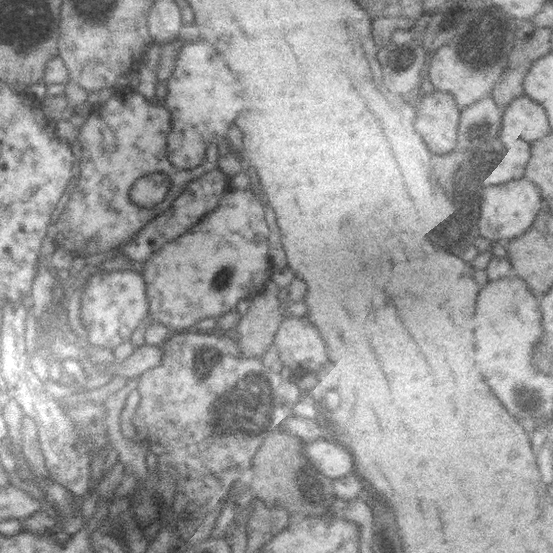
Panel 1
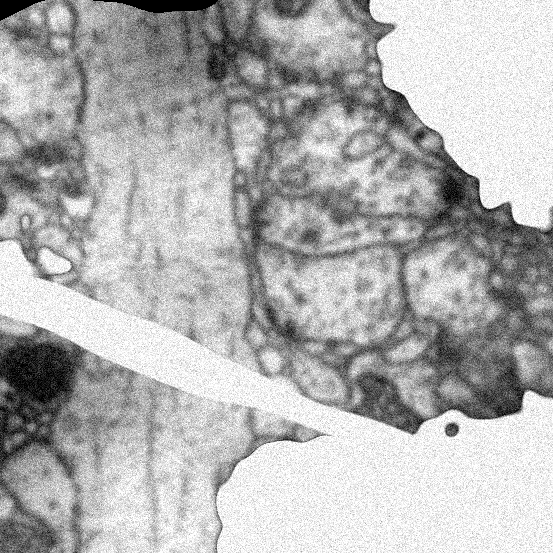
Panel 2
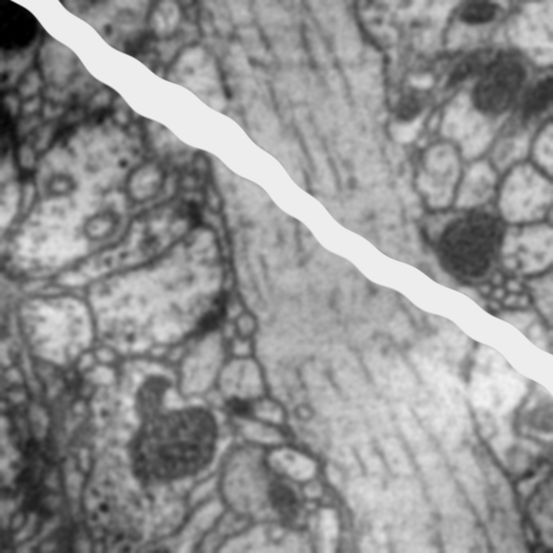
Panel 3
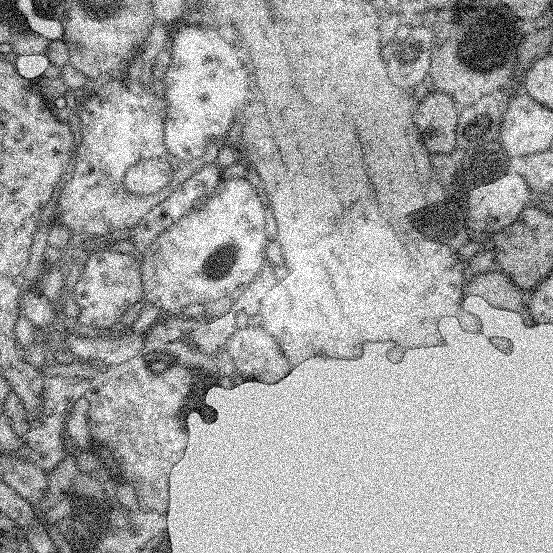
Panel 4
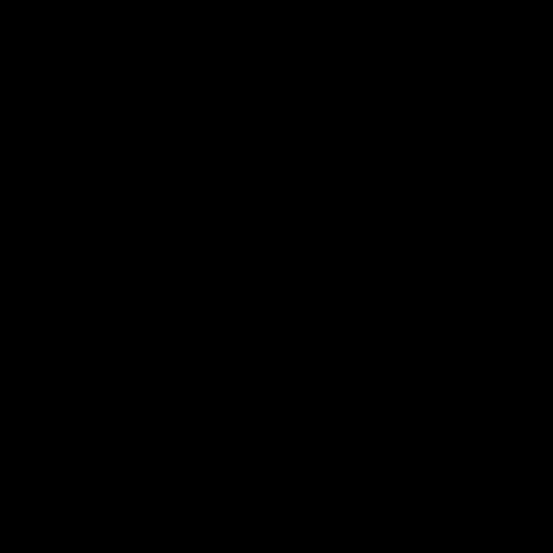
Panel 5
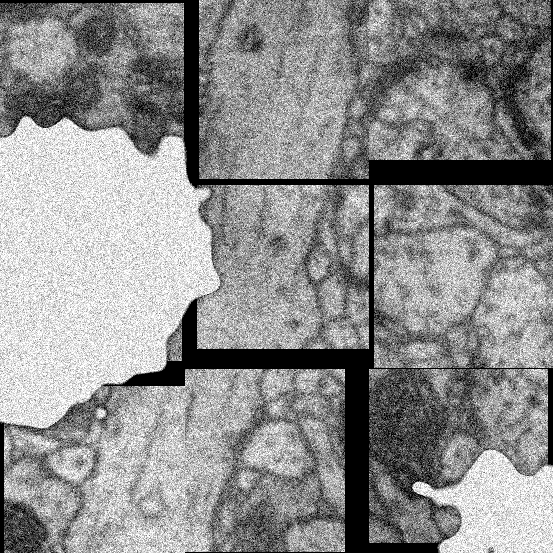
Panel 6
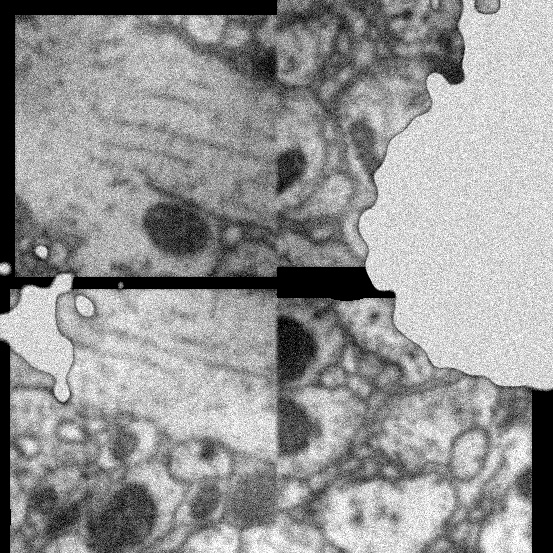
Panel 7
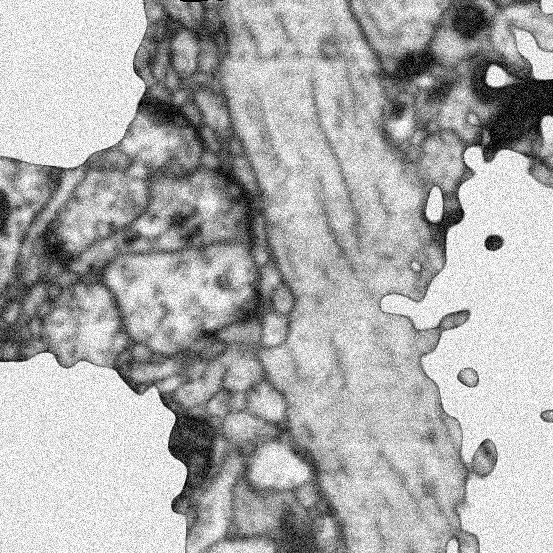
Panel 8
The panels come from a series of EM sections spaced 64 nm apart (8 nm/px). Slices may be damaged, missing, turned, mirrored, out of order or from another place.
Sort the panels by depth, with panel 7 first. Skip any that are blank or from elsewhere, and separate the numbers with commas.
7, 4, 1, 3, 2, 8, 6

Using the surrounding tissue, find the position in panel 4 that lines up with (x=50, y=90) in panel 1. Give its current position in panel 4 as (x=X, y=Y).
(x=52, y=71)

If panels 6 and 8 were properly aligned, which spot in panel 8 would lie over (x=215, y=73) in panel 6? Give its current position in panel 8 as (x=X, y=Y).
(x=370, y=79)

